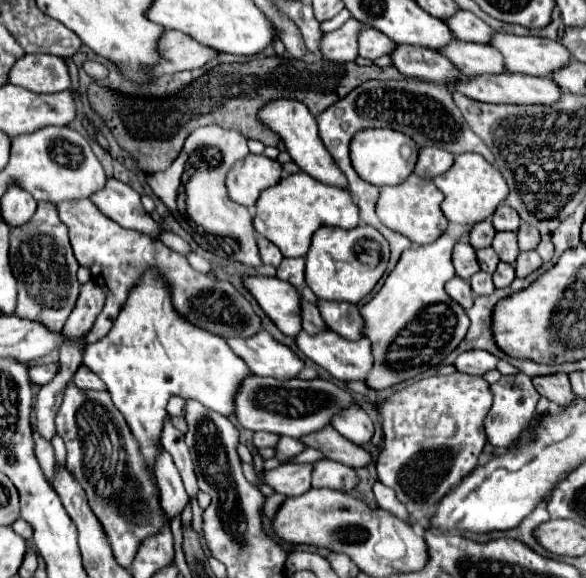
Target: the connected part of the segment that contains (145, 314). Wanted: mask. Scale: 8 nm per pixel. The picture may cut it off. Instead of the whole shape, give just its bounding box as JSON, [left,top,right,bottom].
[82,269,252,483]

